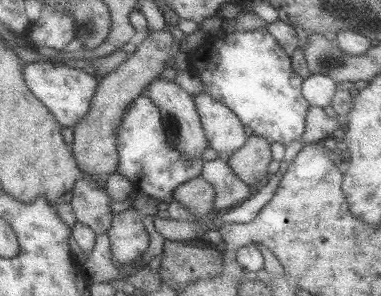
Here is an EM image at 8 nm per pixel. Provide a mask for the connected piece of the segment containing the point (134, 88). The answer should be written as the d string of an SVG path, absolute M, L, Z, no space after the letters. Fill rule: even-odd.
M152 32L119 68L107 73L105 78L98 82L89 112L75 124L71 144L73 156L83 173L111 175L118 170L117 128L121 126L121 116L125 114L129 104L133 104L133 100L137 100L137 97L146 91L147 86L161 76L163 70L167 68L165 62L171 60L171 56L176 52L175 44L176 40L170 32Z

